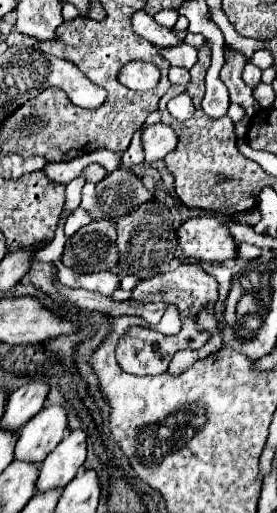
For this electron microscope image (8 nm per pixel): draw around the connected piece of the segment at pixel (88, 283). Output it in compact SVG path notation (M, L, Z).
M97 272L97 274L83 274L79 276L79 286L85 290L97 290L105 296L111 296L121 284L121 276L113 272Z

